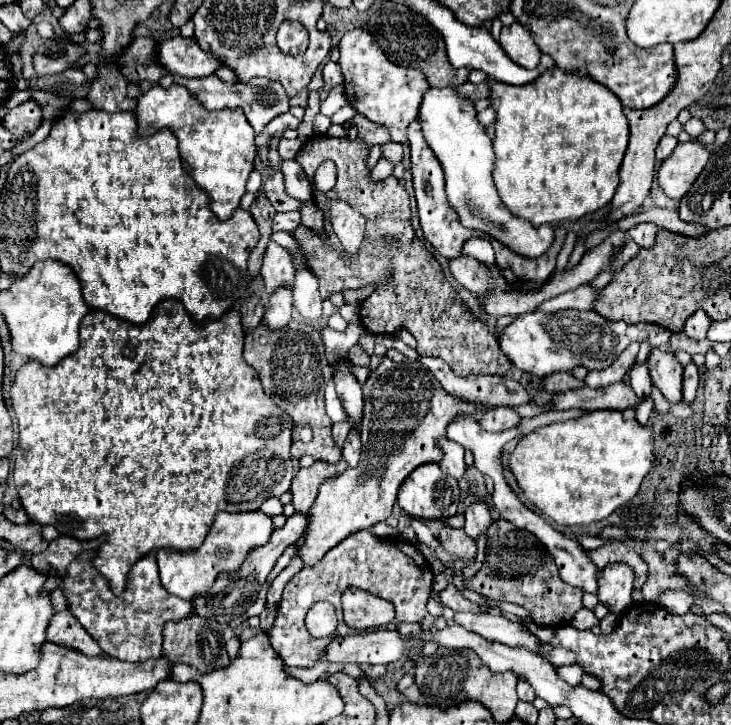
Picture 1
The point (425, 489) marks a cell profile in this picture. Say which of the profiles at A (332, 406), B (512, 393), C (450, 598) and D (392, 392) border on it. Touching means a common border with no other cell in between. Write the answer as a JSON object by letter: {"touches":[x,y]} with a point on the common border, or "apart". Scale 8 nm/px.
{"A":"apart","B":"apart","C":"apart","D":{"touches":[409,474]}}

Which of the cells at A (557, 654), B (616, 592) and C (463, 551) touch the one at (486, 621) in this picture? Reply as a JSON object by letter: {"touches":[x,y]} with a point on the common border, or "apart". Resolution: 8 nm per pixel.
{"A":{"touches":[541,648]},"B":"apart","C":"apart"}

